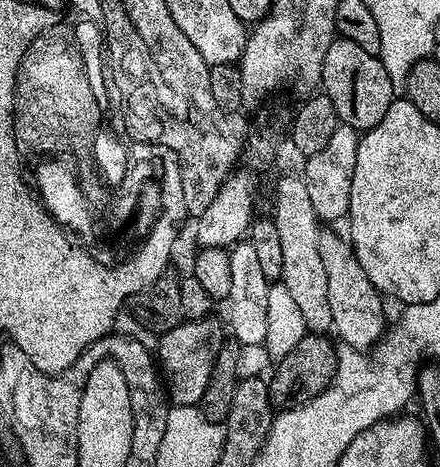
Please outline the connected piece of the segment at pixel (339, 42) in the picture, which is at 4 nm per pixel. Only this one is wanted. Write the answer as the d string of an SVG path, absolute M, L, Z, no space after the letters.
M337 37L326 52L326 60L322 64L320 77L322 93L334 104L334 112L341 123L353 126L357 132L374 128L382 116L390 108L394 100L394 91L390 84L390 76L386 76L386 68L379 57L363 48L358 48L354 40Z

